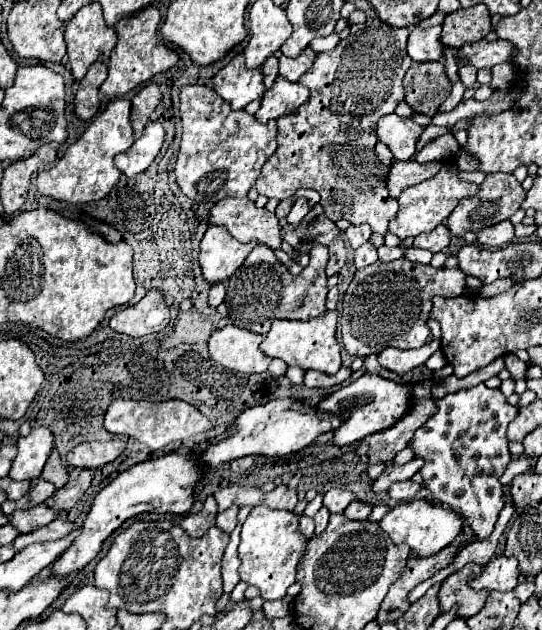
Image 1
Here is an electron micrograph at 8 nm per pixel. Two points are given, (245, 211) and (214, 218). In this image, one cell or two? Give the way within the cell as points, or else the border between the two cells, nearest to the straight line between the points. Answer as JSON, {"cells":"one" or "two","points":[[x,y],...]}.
{"cells":"one","points":[[244,209]]}

